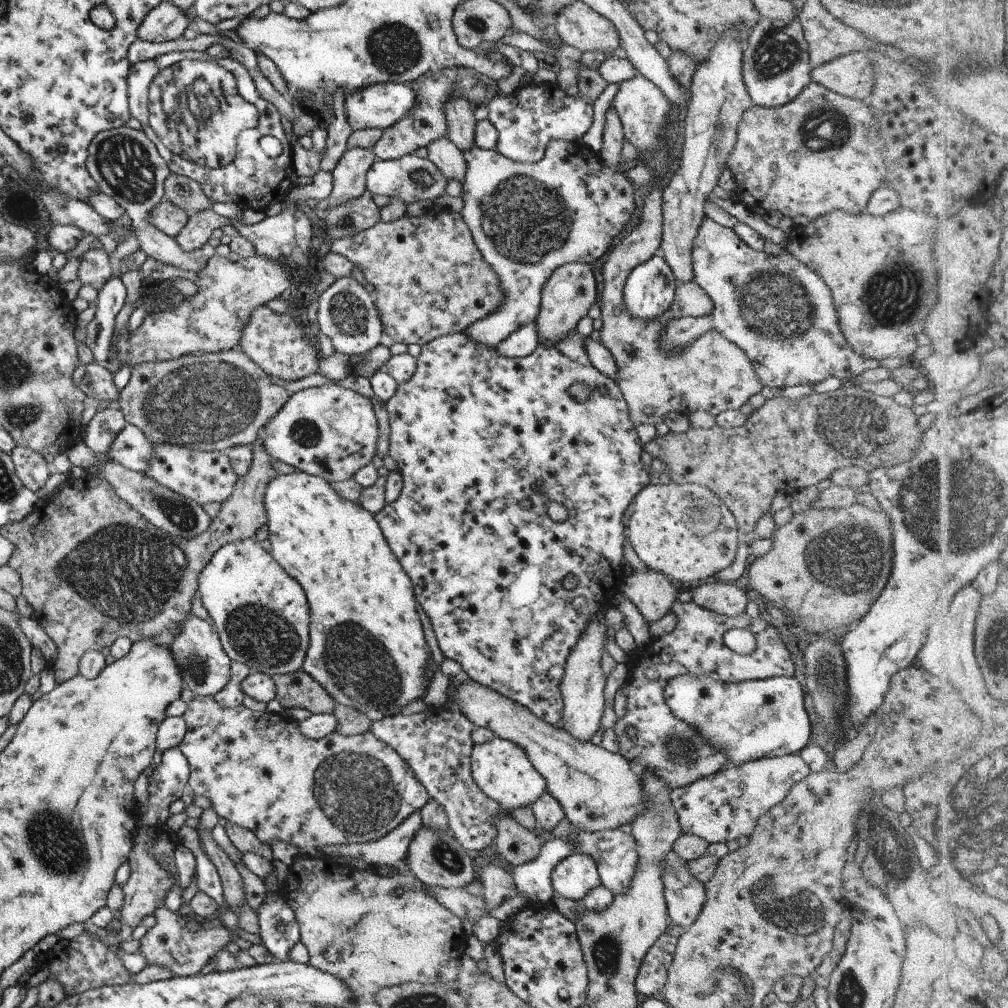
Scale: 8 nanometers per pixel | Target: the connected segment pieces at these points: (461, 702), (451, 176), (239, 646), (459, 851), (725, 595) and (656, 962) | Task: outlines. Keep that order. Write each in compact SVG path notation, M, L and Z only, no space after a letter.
M467 677L460 679L463 680L461 686L455 684L449 688L448 685L449 700L457 704L460 714L475 727L487 728L495 737L523 748L525 756L543 778L547 793L561 806L564 819L571 826L590 833L607 831L631 824L635 814L639 816L645 810L641 782L623 756L593 746L590 741L579 742L563 728L555 728L550 722L539 720L527 708L499 696L497 692L475 684Z
M446 137L433 140L427 147L427 159L439 168L439 172L448 180L463 183L465 160L459 148Z
M257 540L223 544L199 572L197 594L230 661L269 677L301 670L309 645L305 594Z
M419 828L409 842L406 862L409 871L427 888L461 889L475 880L473 859L455 840L450 830L433 832L429 828Z
M706 580L691 590L691 601L704 610L727 617L743 614L747 608L745 592L732 582Z
M664 931L658 938L647 948L643 954L643 960L637 968L634 988L636 992L647 998L657 997L665 984L667 968L673 959L675 949L675 939L671 934Z

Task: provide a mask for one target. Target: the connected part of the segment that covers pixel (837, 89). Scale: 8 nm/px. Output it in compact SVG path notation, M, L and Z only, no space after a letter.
M849 52L811 69L811 81L830 92L861 101L872 94L874 72L865 53Z

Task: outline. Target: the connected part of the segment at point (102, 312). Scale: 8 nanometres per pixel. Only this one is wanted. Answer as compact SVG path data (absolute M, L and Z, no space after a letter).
M119 277L110 278L97 290L93 320L85 326L85 340L83 340L83 344L93 354L95 362L107 361L115 316L124 305L125 297L125 288Z

